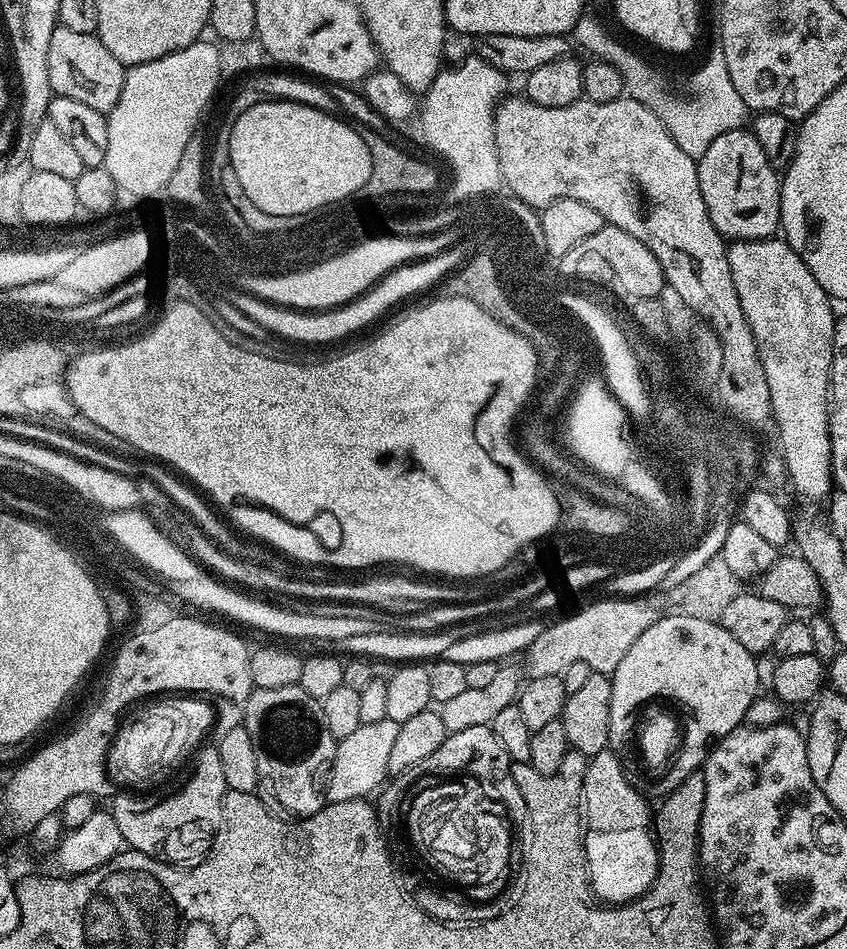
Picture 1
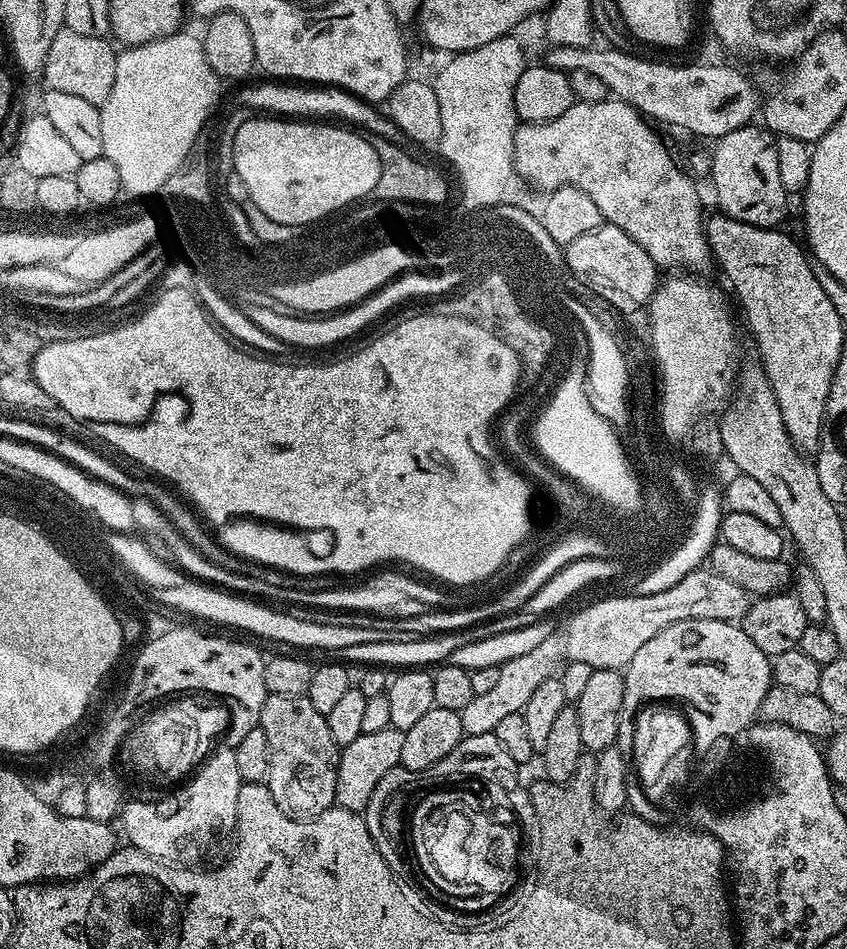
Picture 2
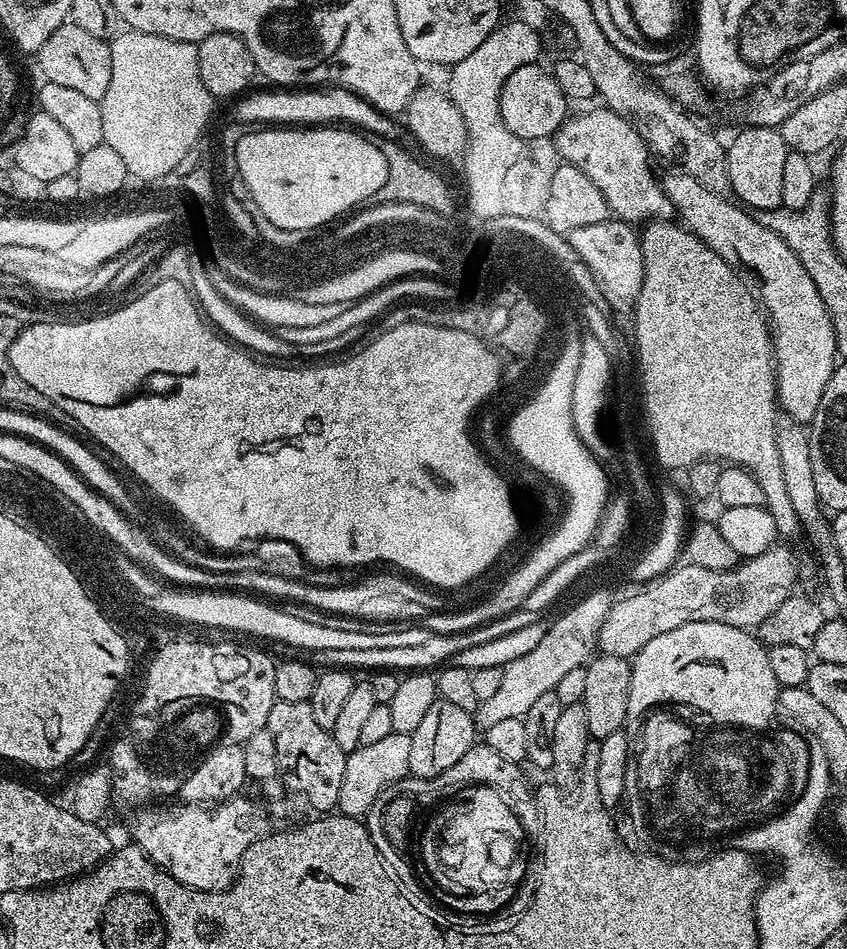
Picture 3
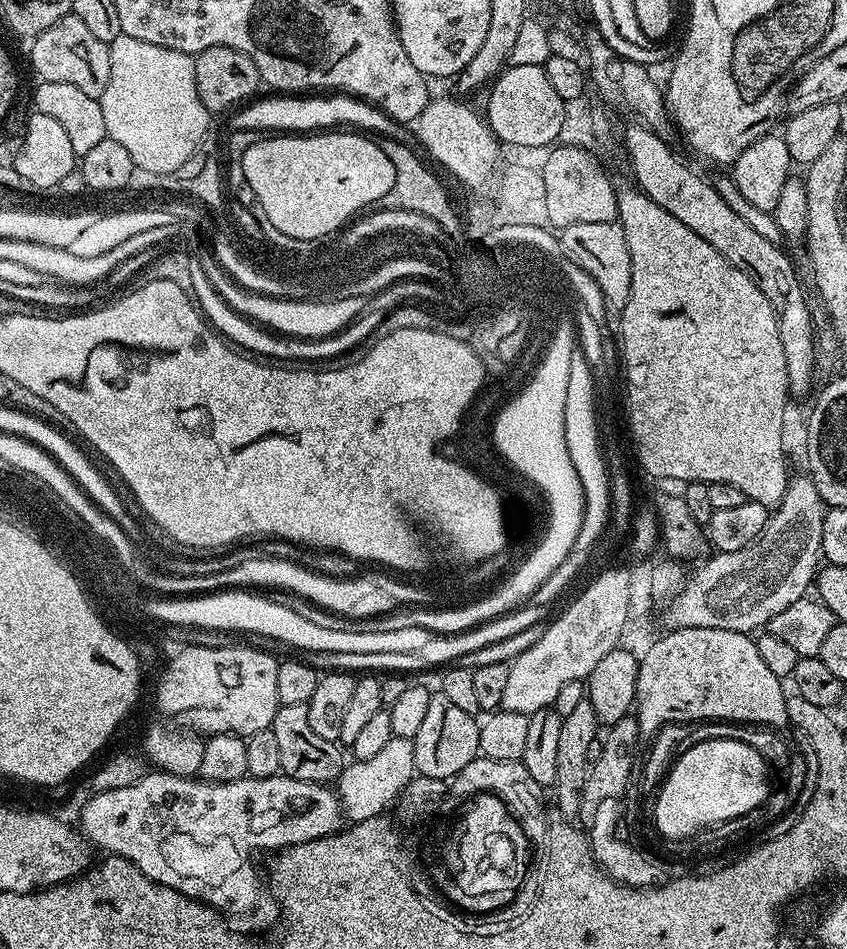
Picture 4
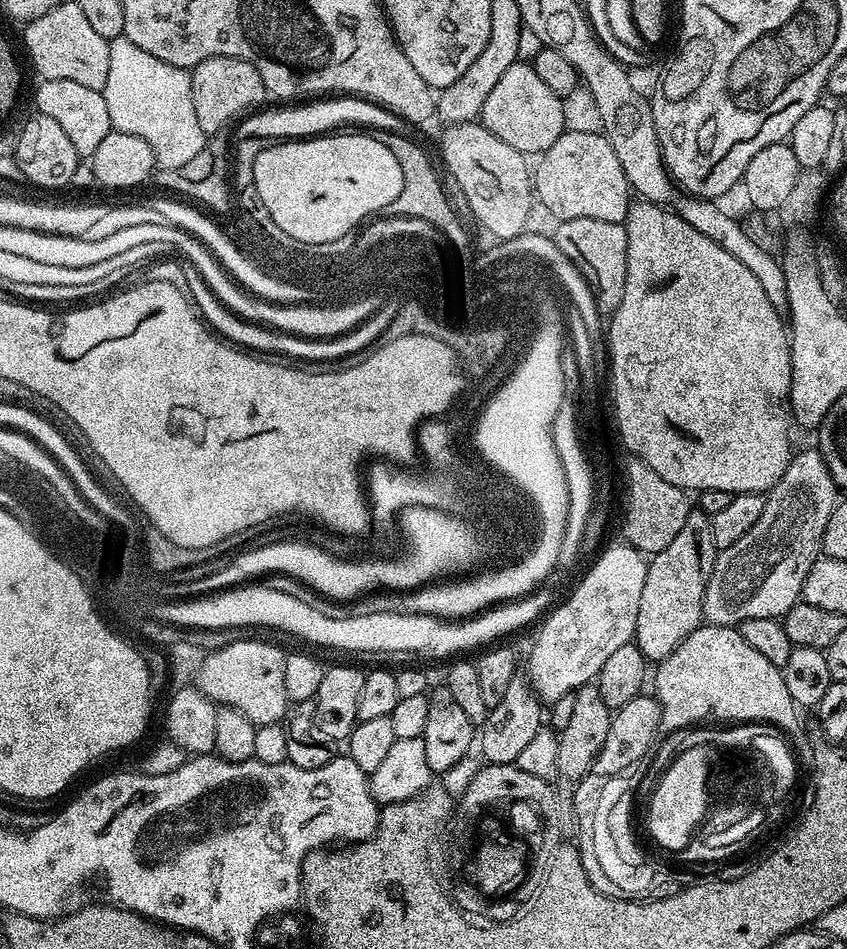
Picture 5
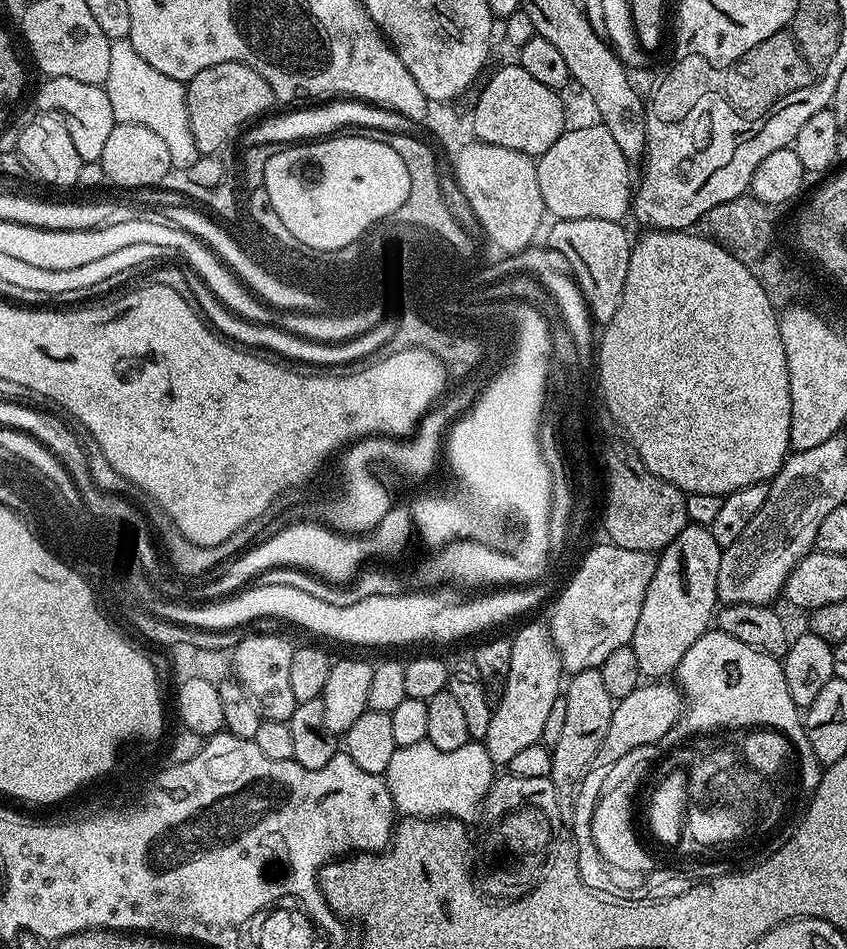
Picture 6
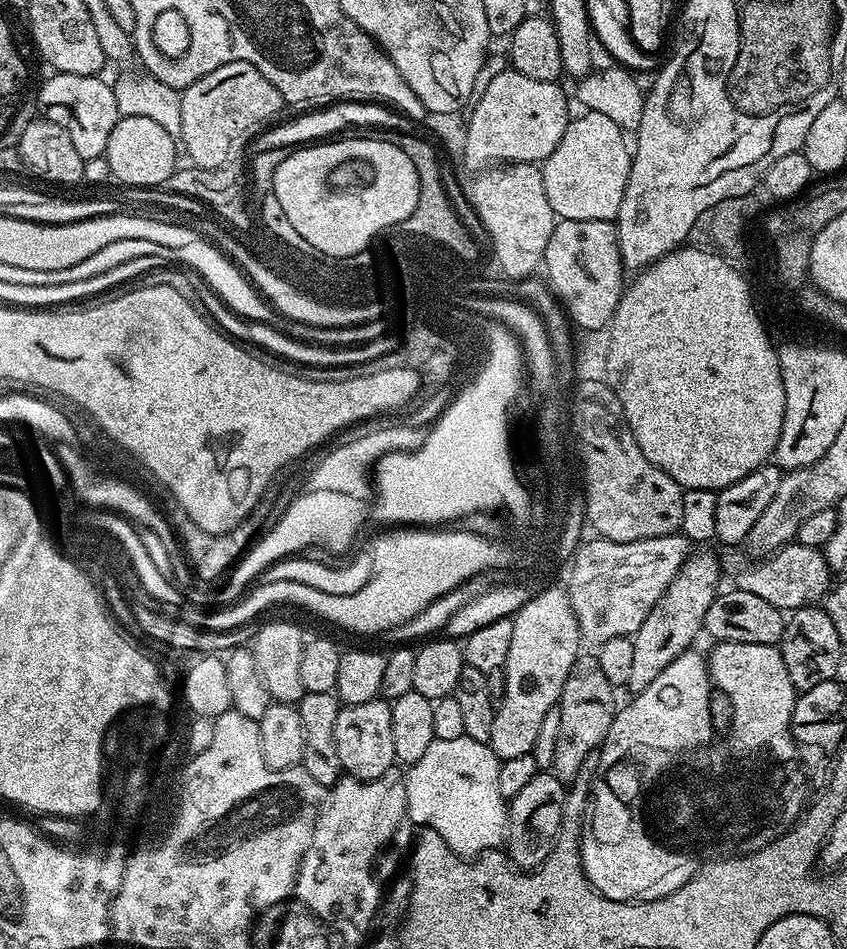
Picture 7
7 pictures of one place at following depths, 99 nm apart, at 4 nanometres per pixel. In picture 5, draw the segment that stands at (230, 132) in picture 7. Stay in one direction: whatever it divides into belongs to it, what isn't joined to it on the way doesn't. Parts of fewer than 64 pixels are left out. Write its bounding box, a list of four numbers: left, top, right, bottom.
[191,56,266,138]

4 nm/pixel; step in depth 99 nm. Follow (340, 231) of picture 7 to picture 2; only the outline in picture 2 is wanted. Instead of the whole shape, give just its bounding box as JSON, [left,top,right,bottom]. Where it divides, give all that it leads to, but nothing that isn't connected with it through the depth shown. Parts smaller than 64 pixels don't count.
[234,124,371,221]

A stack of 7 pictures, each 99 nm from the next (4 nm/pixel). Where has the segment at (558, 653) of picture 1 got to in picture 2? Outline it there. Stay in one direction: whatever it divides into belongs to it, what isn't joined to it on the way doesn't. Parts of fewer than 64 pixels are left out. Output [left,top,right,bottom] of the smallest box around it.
[566,570,750,670]

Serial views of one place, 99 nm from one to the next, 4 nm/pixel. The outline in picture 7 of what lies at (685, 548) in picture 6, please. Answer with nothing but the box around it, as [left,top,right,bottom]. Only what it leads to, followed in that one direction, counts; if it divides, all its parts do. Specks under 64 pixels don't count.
[627,550,720,693]

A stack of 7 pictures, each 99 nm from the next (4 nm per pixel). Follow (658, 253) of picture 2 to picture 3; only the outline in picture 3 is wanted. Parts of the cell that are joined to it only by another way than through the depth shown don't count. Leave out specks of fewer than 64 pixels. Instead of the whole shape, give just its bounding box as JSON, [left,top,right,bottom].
[554,106,673,226]

